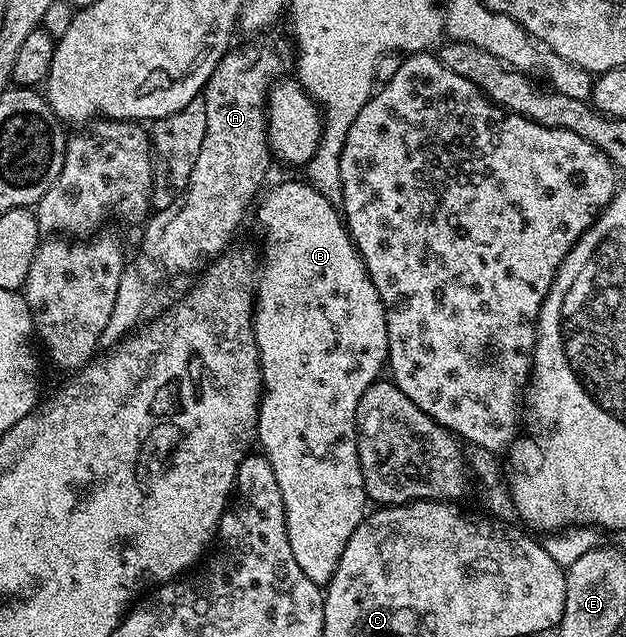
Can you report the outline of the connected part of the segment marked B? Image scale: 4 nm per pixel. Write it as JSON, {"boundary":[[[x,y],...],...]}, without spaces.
{"boundary":[[[306,181],[280,183],[277,187],[270,187],[259,196],[254,207],[254,215],[256,211],[256,219],[260,222],[260,235],[264,238],[264,268],[259,268],[258,271],[252,313],[252,332],[256,338],[256,348],[260,350],[260,382],[262,384],[256,437],[259,446],[264,446],[261,447],[262,454],[270,461],[274,469],[274,477],[278,477],[278,489],[282,493],[282,505],[286,517],[286,533],[290,537],[290,550],[294,553],[294,561],[298,561],[302,573],[306,573],[310,581],[327,585],[338,567],[347,541],[366,516],[364,503],[369,502],[369,497],[364,488],[356,444],[356,410],[358,401],[362,401],[362,393],[366,393],[369,385],[381,378],[383,371],[380,370],[385,370],[388,362],[388,330],[378,289],[370,277],[367,265],[364,264],[364,258],[360,256],[360,250],[356,248],[356,243],[348,233],[337,204],[326,201],[326,197],[322,197],[322,193],[318,193],[318,189],[314,189]]]}

